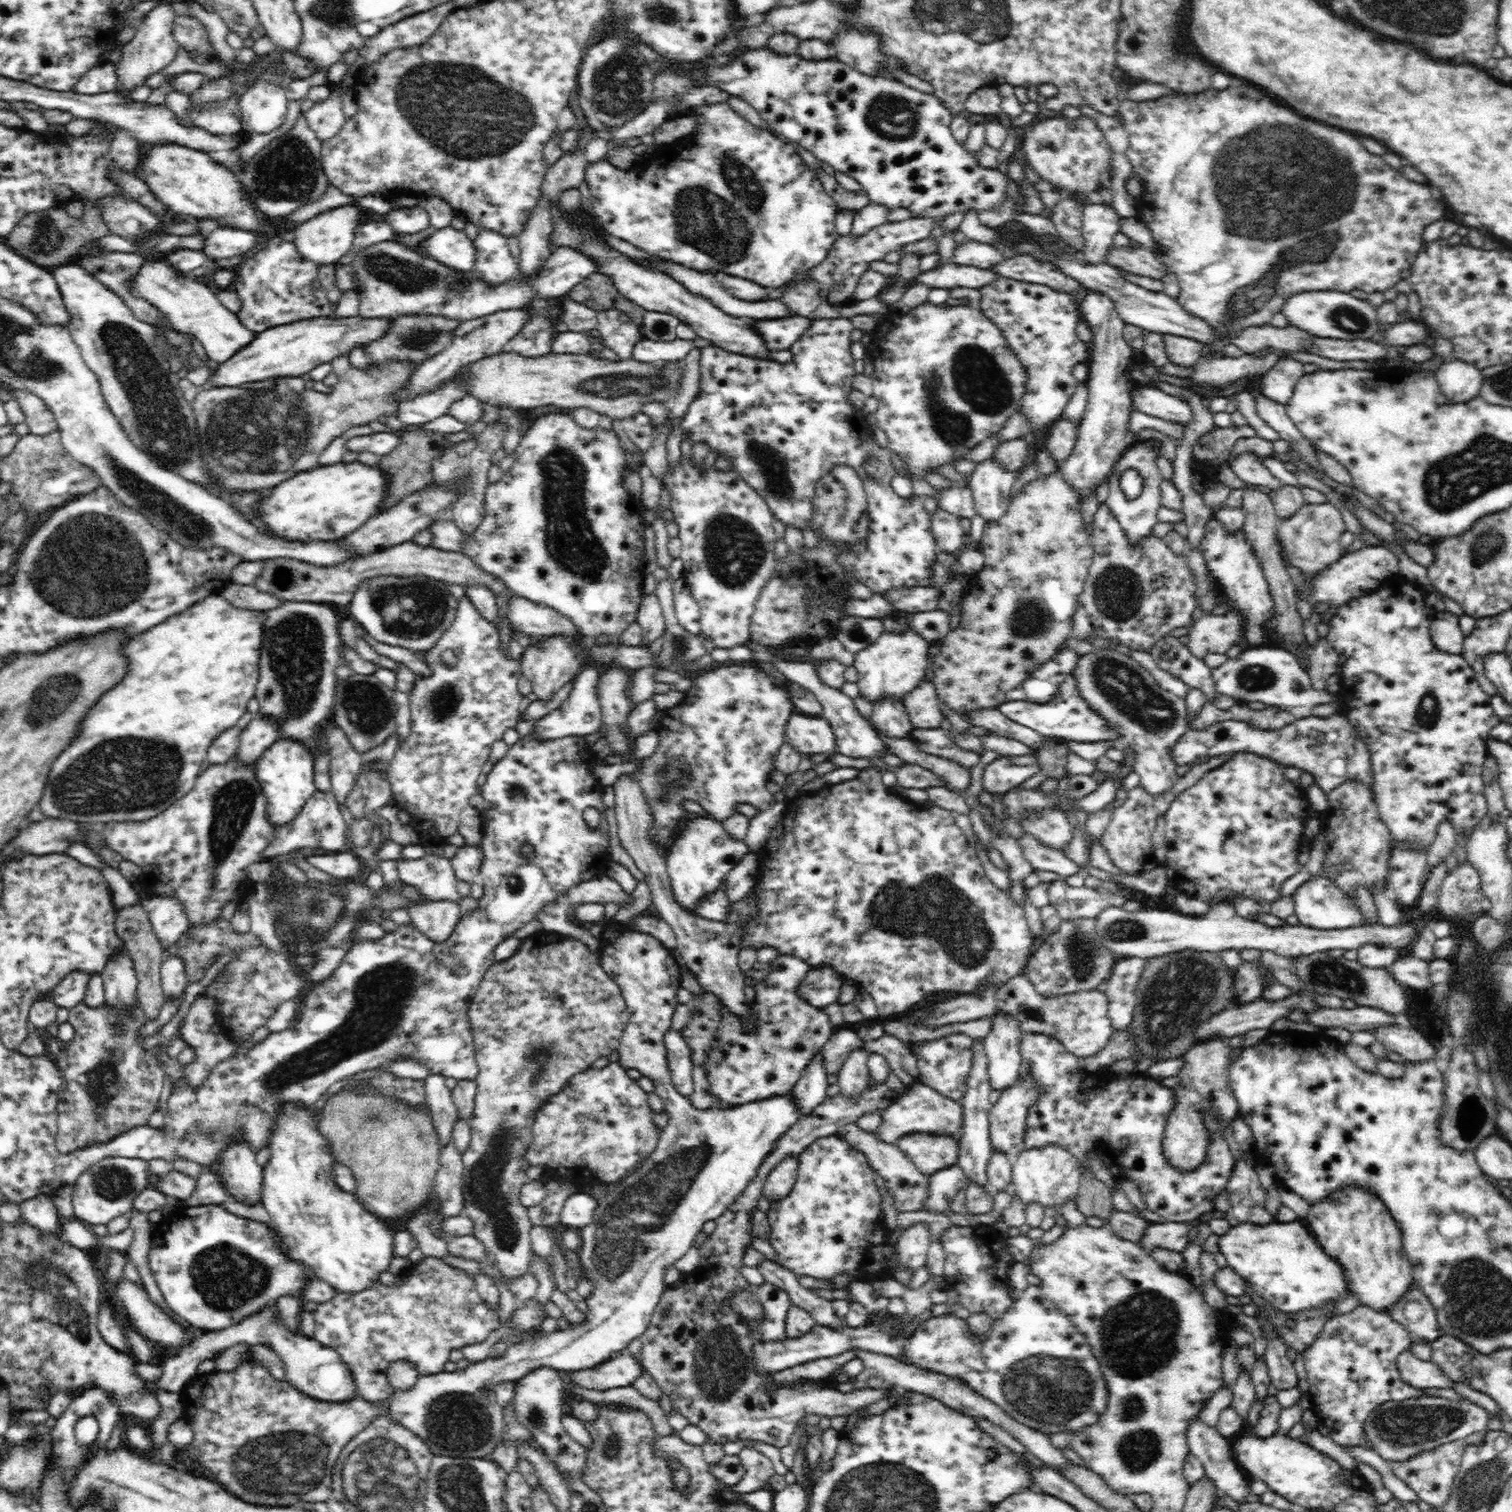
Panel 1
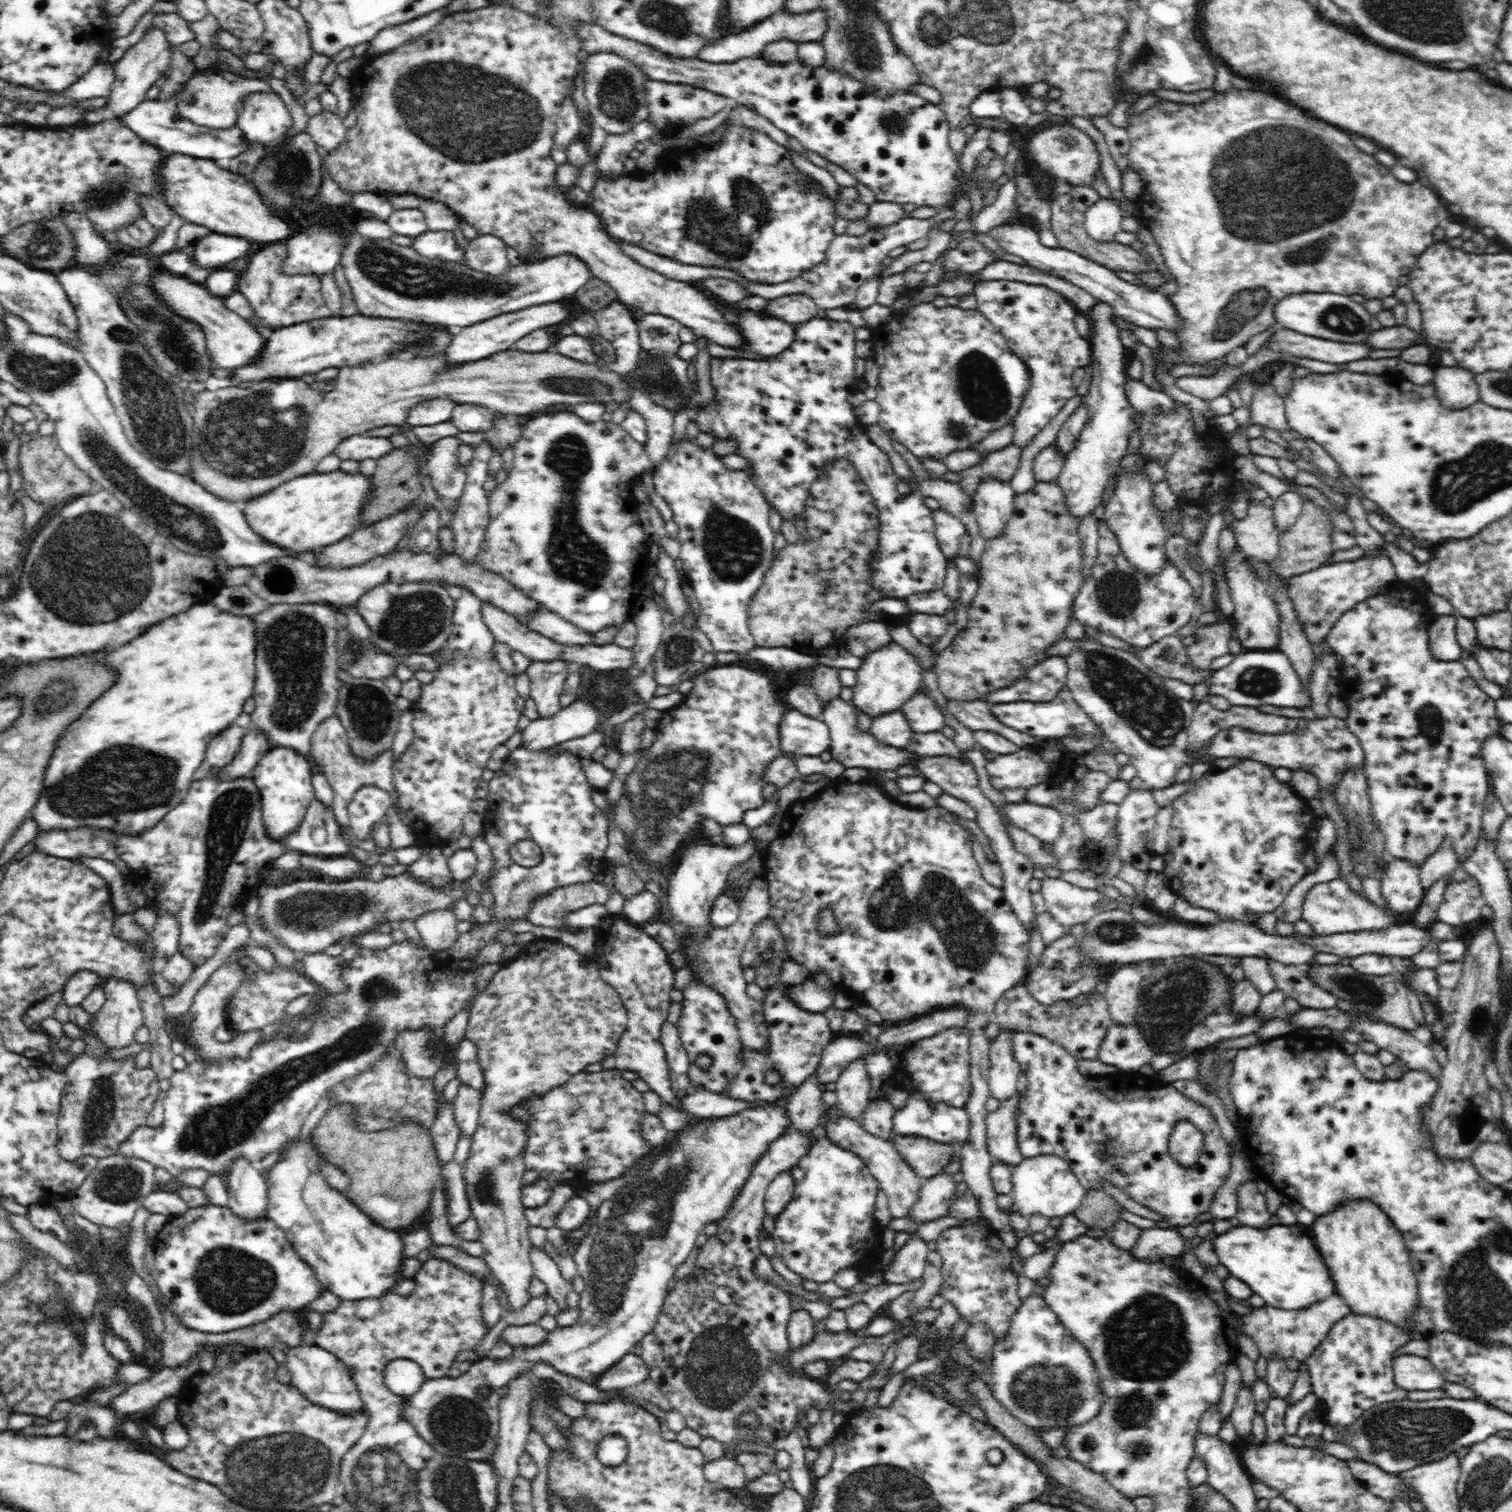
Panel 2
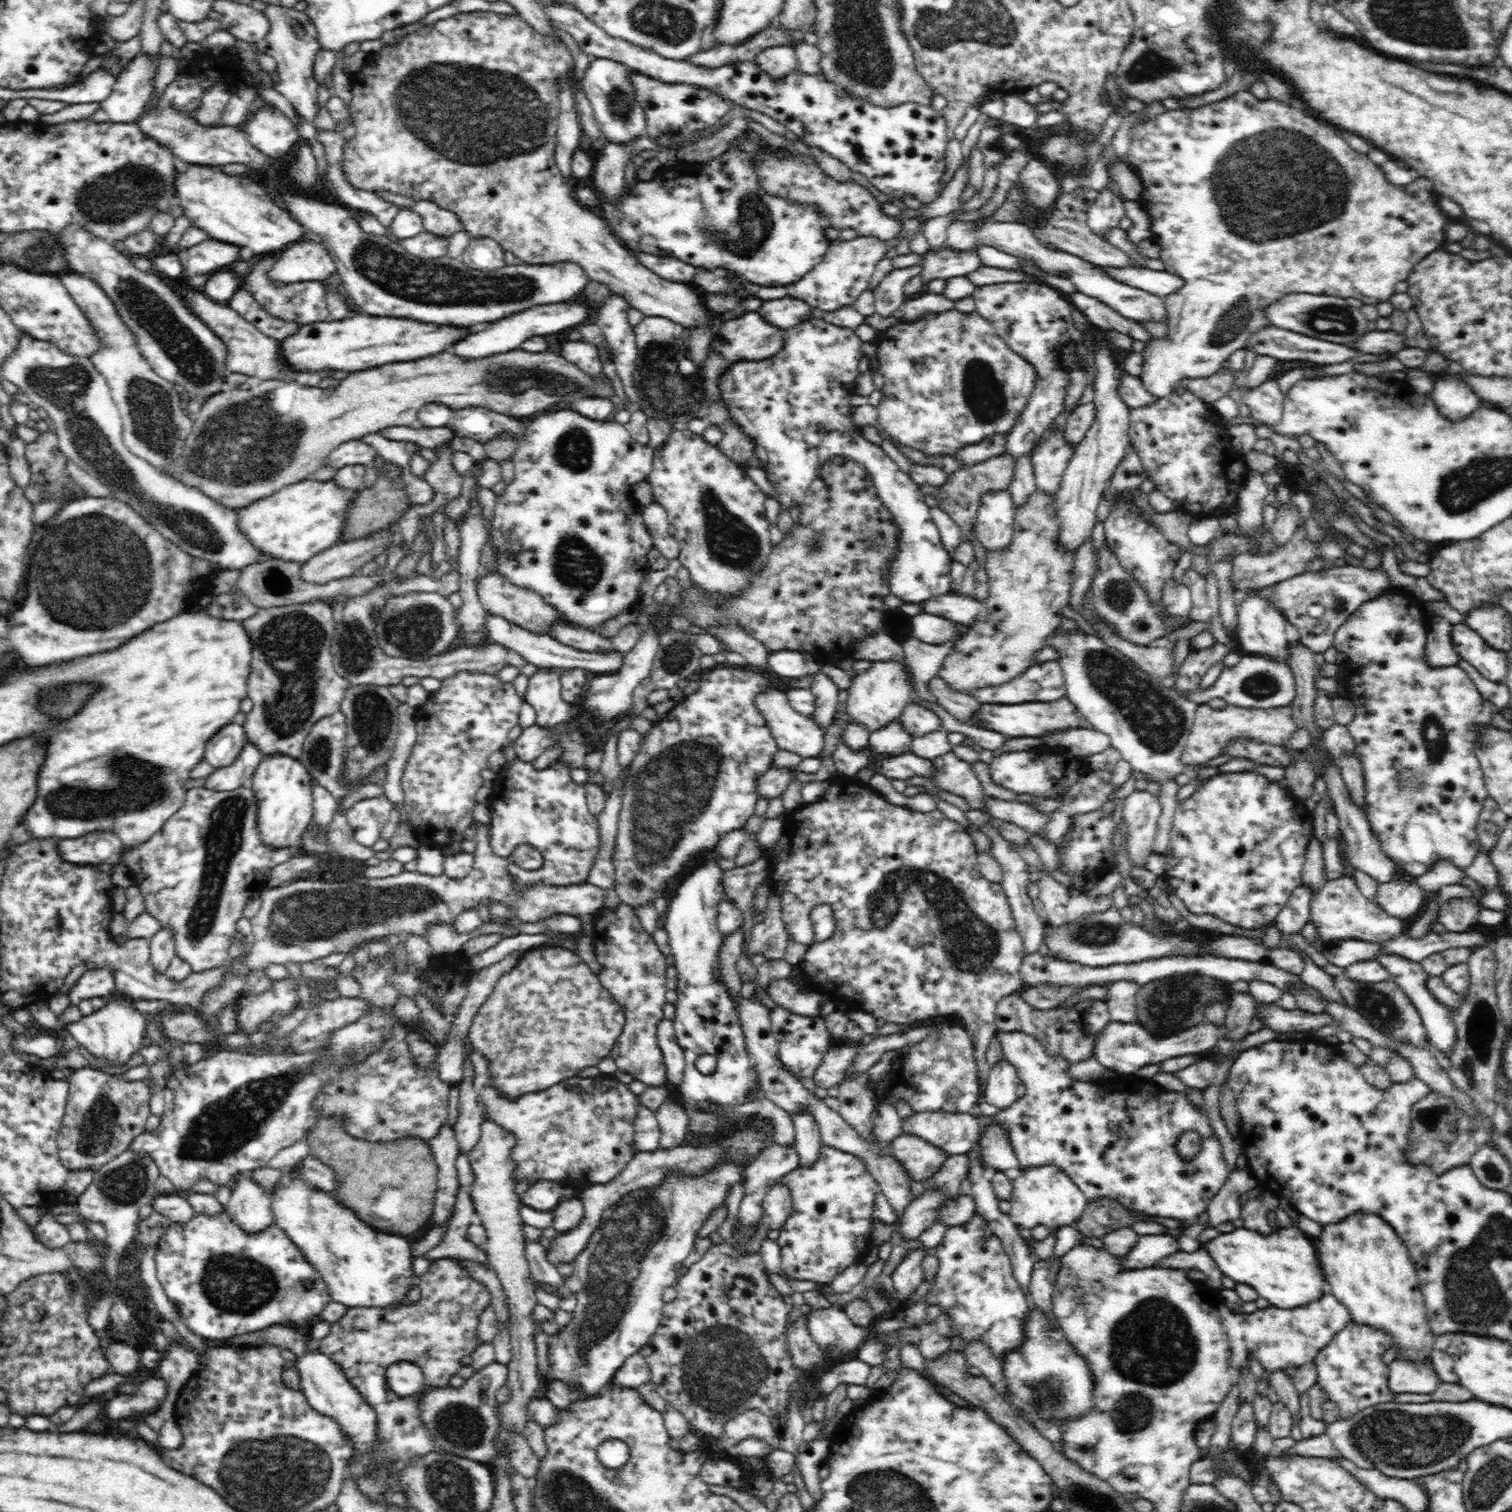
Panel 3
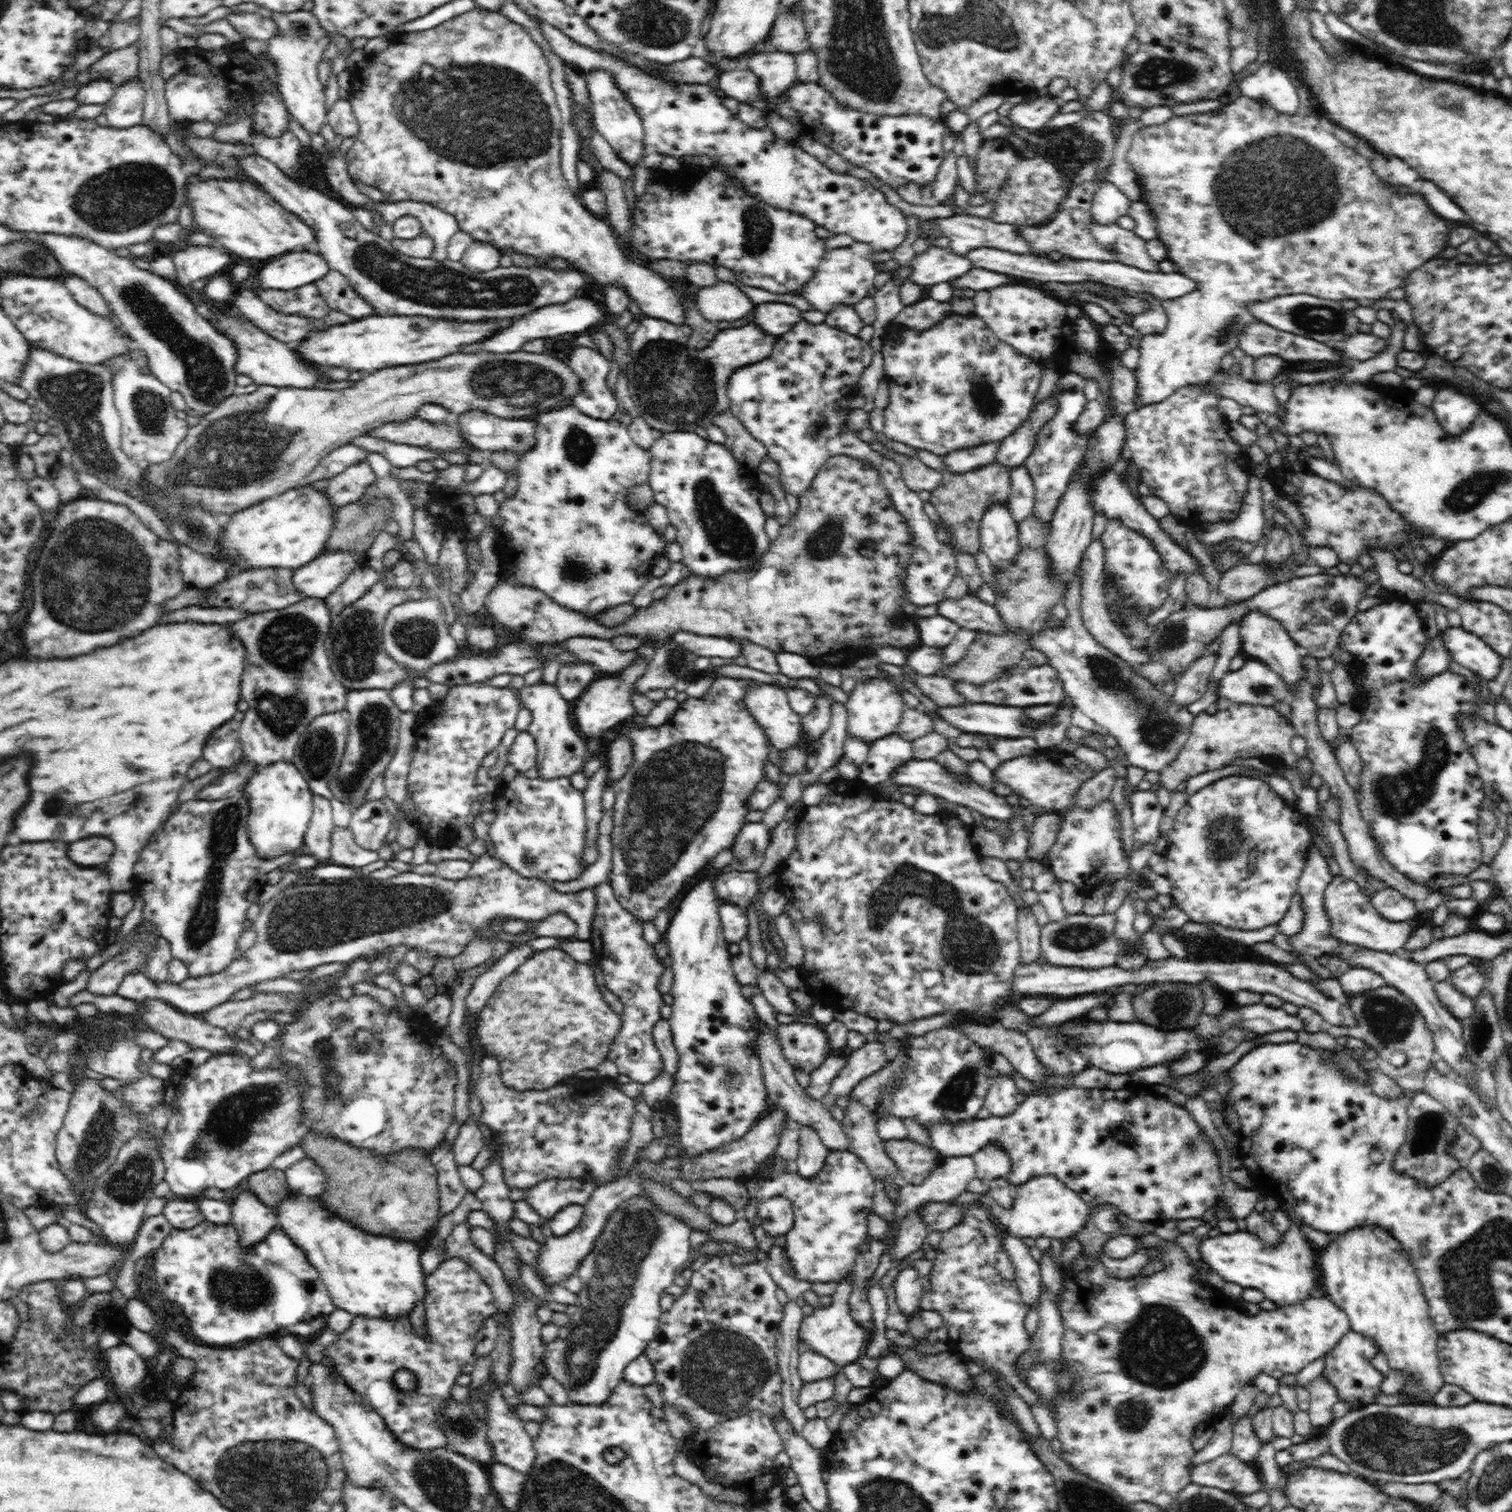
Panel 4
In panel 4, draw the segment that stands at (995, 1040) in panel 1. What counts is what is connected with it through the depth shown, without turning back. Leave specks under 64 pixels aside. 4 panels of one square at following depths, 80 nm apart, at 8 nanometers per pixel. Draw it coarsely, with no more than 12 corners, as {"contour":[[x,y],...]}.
{"contour":[[1010,1075],[990,1078],[984,1106],[992,1116],[1012,1114],[1018,1089]]}

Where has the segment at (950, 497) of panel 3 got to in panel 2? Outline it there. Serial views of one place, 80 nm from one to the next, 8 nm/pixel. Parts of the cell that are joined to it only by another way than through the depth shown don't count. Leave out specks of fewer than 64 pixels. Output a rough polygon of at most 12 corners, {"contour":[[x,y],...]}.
{"contour":[[1015,444],[989,453],[961,472],[957,483],[976,494],[988,478],[1009,482],[1022,449]]}

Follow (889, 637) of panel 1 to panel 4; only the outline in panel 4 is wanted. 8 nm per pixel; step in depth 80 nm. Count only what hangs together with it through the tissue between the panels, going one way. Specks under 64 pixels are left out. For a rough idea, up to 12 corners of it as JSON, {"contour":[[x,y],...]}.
{"contour":[[860,678],[845,706],[847,735],[892,735],[906,708],[895,678]]}

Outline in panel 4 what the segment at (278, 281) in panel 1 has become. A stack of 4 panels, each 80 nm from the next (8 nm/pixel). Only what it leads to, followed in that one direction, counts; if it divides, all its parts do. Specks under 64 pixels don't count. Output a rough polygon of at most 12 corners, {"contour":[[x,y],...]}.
{"contour":[[314,283],[252,292],[283,314],[324,319],[331,310]]}

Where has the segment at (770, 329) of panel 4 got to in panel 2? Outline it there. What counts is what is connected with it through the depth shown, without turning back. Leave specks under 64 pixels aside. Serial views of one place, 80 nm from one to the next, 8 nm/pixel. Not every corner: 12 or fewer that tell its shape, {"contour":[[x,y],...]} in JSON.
{"contour":[[807,294],[768,301],[766,315],[792,325],[818,315]]}

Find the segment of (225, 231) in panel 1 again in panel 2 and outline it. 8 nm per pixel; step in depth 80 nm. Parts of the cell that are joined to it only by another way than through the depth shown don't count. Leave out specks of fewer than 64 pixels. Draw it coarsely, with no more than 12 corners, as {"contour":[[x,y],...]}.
{"contour":[[208,234],[189,253],[200,268],[246,256],[250,241]]}

